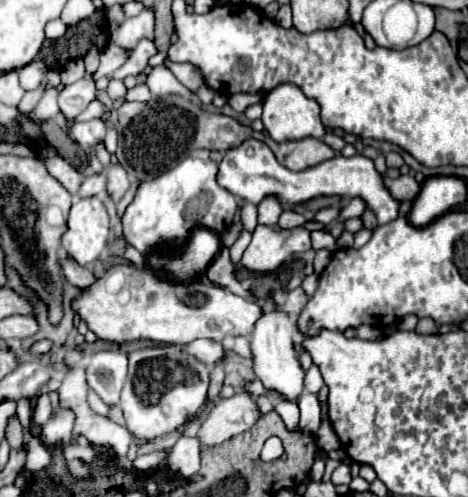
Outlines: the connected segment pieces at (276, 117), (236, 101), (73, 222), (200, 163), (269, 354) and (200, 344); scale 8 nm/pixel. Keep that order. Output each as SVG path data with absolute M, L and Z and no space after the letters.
M278 84L272 88L264 102L262 102L262 124L266 132L270 134L272 140L276 142L286 142L286 140L302 140L308 136L322 138L324 136L324 126L320 122L320 112L318 112L318 102L304 96L302 90L294 84Z
M234 94L234 96L228 96L228 104L236 110L236 112L244 112L246 106L250 104L256 104L262 100L262 94Z
M100 198L78 200L68 218L68 232L62 236L62 246L80 266L96 262L108 244L110 218Z
M186 158L162 176L144 182L136 200L122 216L126 240L142 254L150 254L152 248L160 242L186 240L190 230L198 226L224 234L232 224L238 204L236 196L216 182L216 170L218 164L210 158Z
M268 296L268 300L262 306L262 312L264 314L256 322L254 334L250 340L254 372L268 392L276 392L288 402L298 402L298 398L304 394L304 370L302 370L300 360L296 358L296 350L294 350L294 334L298 330L296 322L290 320L288 314L284 314L276 308L274 296Z
M206 338L196 340L196 342L190 342L188 346L182 346L182 350L184 350L186 354L192 354L196 360L204 362L206 366L214 366L214 364L220 362L222 356L224 356L222 346L220 346L218 342L206 340Z

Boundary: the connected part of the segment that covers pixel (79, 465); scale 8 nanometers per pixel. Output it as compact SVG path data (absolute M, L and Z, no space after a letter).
M74 458L74 460L68 460L66 466L68 466L68 472L74 480L92 480L92 466L86 464L84 460Z

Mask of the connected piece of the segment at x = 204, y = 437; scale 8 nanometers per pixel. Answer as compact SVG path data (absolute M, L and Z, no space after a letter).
M246 392L234 394L232 398L222 398L210 408L204 424L198 430L200 446L220 446L232 436L250 430L258 418L258 406Z

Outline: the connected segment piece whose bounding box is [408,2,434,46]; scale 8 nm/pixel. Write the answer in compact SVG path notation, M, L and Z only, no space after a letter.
M410 2L410 6L418 14L418 30L416 30L416 36L408 42L408 46L416 46L434 32L434 10L426 4L416 4L416 2Z

